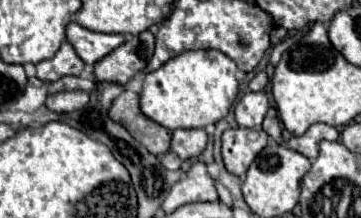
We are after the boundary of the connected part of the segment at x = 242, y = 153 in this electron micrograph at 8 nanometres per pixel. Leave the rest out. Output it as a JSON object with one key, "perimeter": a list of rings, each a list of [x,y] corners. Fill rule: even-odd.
{"perimeter":[[[226,129],[222,135],[222,157],[228,173],[244,177],[250,163],[266,147],[268,135],[256,129]]]}

